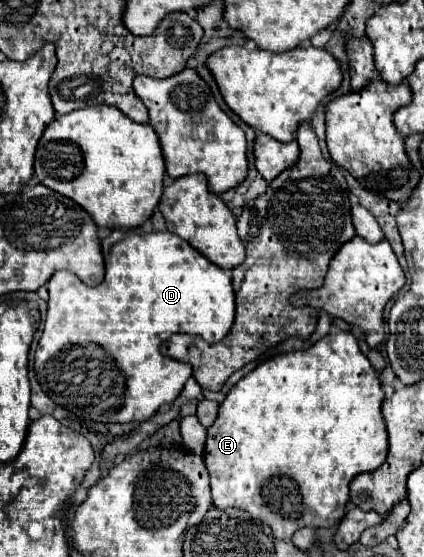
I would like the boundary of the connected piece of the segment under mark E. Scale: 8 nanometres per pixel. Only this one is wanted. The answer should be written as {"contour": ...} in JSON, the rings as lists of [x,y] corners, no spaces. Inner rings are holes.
{"contour":[[[332,325],[329,333],[319,339],[311,349],[307,351],[293,351],[293,353],[283,353],[277,355],[265,363],[261,363],[257,369],[247,373],[225,397],[225,401],[219,405],[219,415],[215,423],[207,431],[207,443],[203,451],[203,459],[211,477],[211,493],[213,493],[213,503],[215,507],[227,509],[227,507],[237,507],[247,511],[251,517],[261,519],[273,529],[273,535],[277,539],[289,541],[291,535],[301,529],[301,527],[333,527],[337,525],[343,515],[345,515],[345,505],[349,501],[349,483],[357,473],[367,473],[385,463],[387,451],[389,451],[389,441],[387,441],[387,427],[383,421],[381,405],[383,405],[383,391],[381,383],[377,377],[377,371],[369,363],[369,359],[361,353],[357,339],[348,331],[343,331],[335,325]]]}

